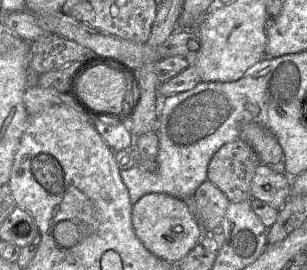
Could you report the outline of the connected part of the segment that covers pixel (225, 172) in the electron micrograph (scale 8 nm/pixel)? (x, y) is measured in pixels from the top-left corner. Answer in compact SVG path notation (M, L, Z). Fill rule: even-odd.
M244 140L224 144L212 157L207 179L215 184L230 202L250 201L251 181L260 159Z

